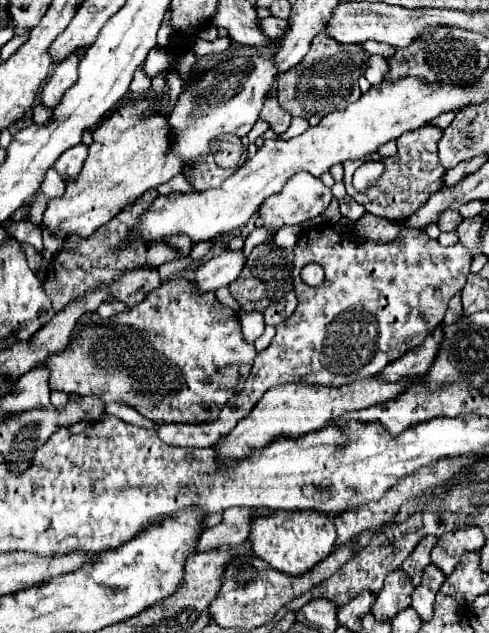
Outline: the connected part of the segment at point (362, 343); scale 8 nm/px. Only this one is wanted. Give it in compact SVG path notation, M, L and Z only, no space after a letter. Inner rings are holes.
M319 224L315 228L305 230L295 244L293 292L299 300L297 310L291 318L287 318L275 328L277 334L271 344L257 354L249 380L245 380L245 388L237 392L237 396L229 398L229 404L221 410L221 416L213 420L213 424L161 424L155 428L159 438L167 444L187 448L215 446L237 426L239 420L243 420L253 410L261 396L277 384L303 382L321 386L341 386L379 374L385 364L409 352L409 348L421 346L423 340L437 328L437 324L447 312L447 302L465 286L471 260L473 254L461 242L445 248L437 240L431 240L425 230L417 232L415 228L405 228L405 232L401 232L401 236L397 236L397 240L389 244L373 244L373 240L353 240L353 236L341 234L327 224ZM311 262L319 264L325 270L323 284L315 288L307 286L301 280L303 266Z

